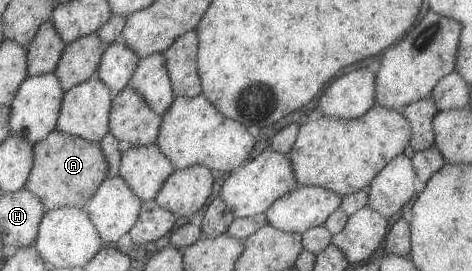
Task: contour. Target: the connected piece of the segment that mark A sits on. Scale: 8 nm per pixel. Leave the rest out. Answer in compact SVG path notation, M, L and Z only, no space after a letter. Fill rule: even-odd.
M59 130L34 145L35 164L26 189L35 193L49 210L72 206L86 208L109 178L108 158L99 142L85 141Z

